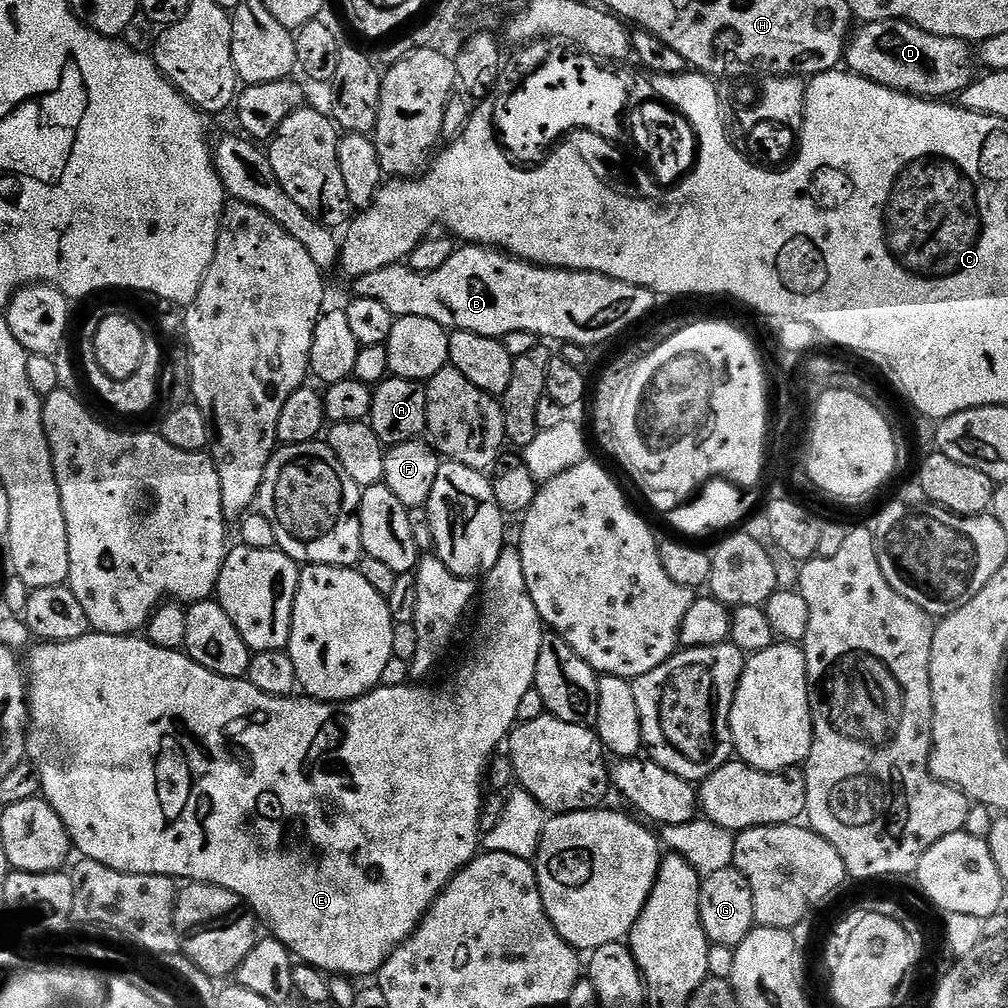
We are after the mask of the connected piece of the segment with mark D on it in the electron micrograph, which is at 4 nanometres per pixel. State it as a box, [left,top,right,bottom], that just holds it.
[843,20,974,100]

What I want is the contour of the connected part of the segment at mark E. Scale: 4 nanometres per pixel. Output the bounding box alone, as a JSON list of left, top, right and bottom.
[26,546,546,978]

